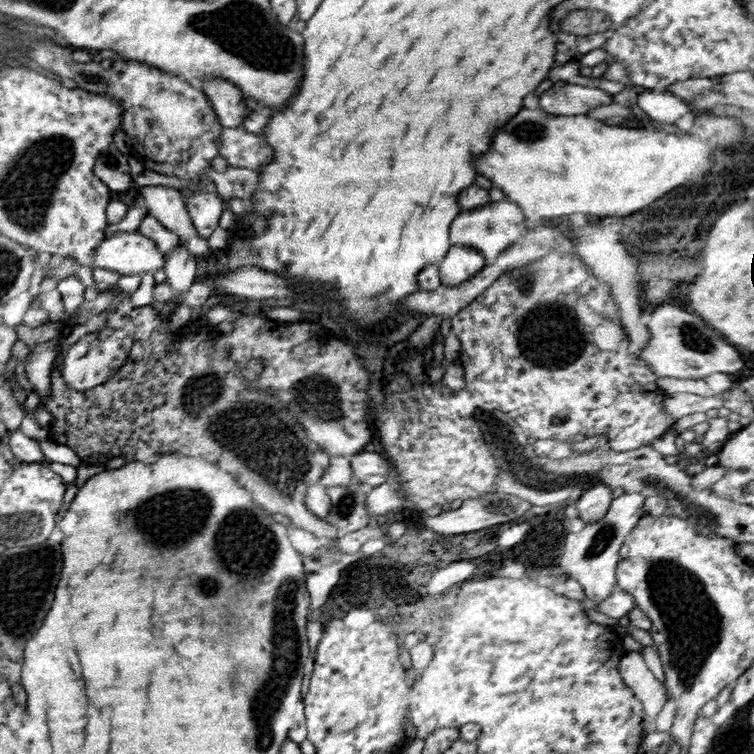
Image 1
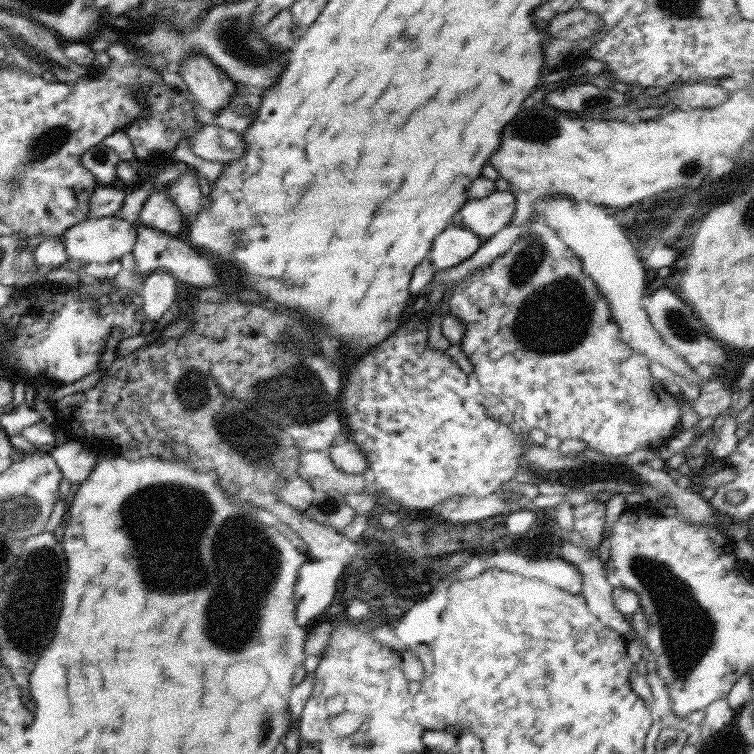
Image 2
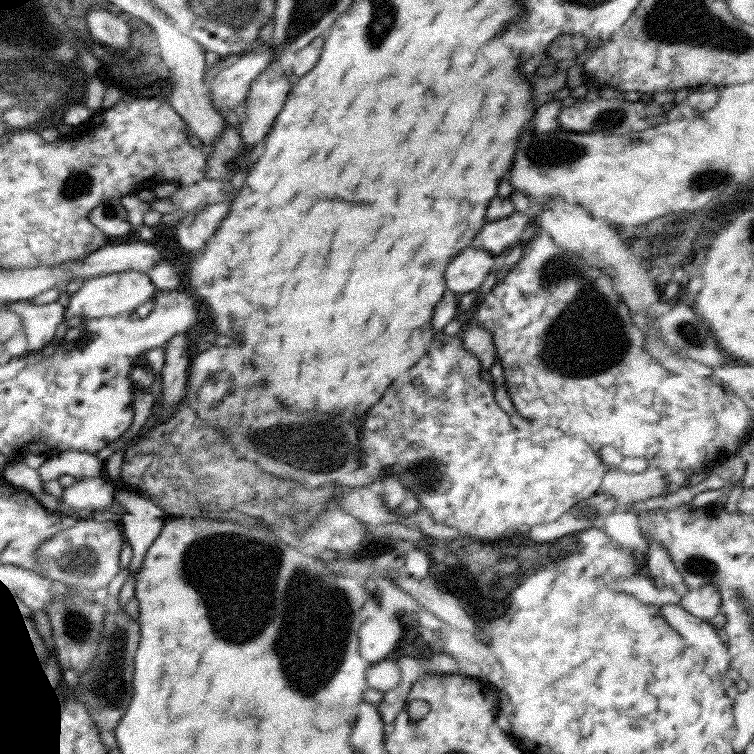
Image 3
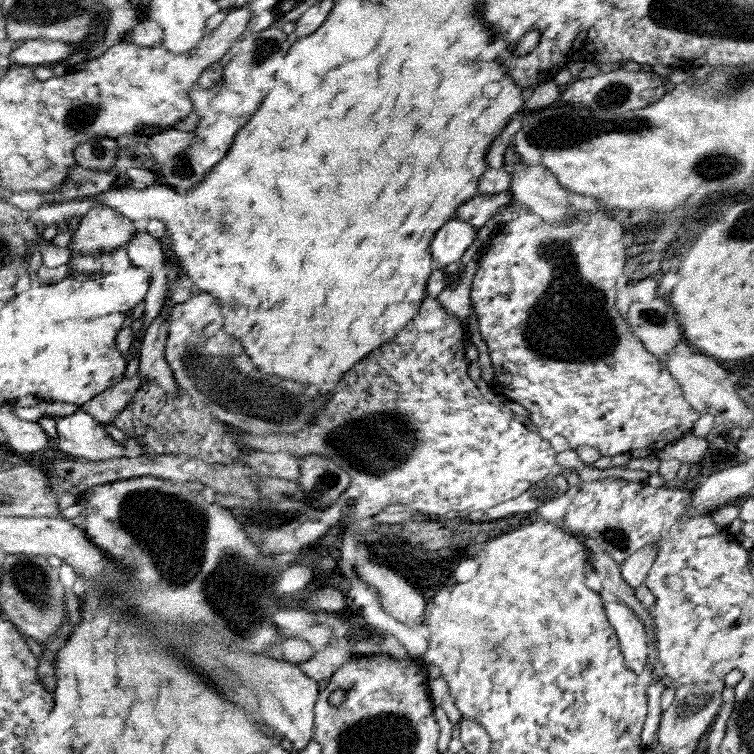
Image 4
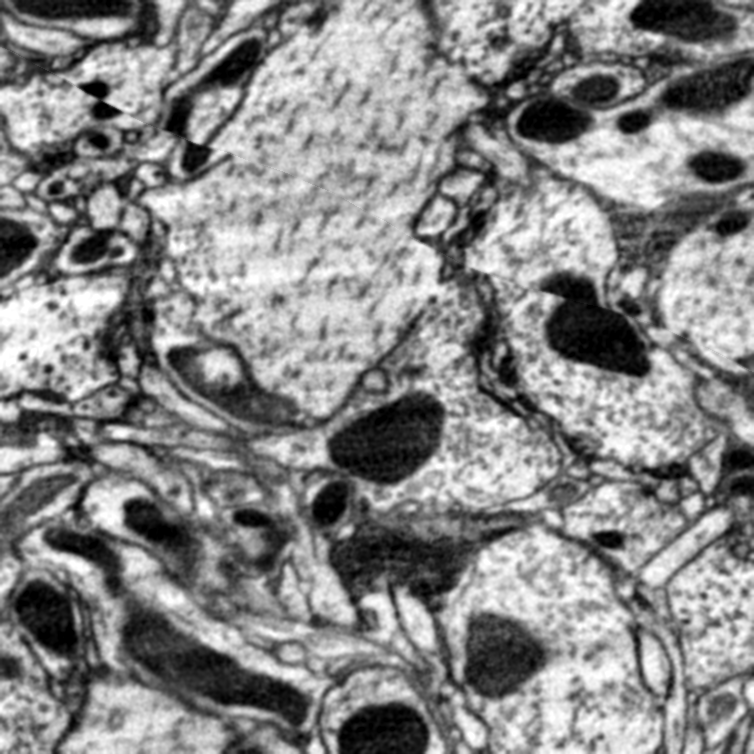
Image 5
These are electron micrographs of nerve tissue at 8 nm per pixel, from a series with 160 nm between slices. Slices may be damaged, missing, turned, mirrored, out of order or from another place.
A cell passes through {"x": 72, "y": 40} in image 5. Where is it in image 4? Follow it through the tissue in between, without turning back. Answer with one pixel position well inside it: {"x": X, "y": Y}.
{"x": 33, "y": 52}

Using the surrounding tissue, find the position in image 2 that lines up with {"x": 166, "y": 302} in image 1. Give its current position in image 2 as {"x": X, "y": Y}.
{"x": 151, "y": 292}

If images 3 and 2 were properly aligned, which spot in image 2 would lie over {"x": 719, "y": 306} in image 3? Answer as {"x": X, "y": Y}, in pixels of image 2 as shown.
{"x": 698, "y": 295}

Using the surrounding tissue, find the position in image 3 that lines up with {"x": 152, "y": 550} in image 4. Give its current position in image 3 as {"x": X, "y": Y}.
{"x": 216, "y": 600}

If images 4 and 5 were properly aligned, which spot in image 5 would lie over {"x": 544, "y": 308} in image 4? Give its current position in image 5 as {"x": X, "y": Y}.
{"x": 557, "y": 305}

